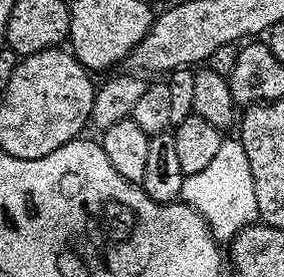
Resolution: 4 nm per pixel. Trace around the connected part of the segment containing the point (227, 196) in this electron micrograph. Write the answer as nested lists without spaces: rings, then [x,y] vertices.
[[[225,140],[217,158],[206,167],[206,172],[185,178],[180,197],[183,205],[202,215],[204,223],[212,229],[212,235],[221,244],[230,244],[247,226],[257,225],[260,218],[254,172],[250,168],[246,148],[238,140]]]

